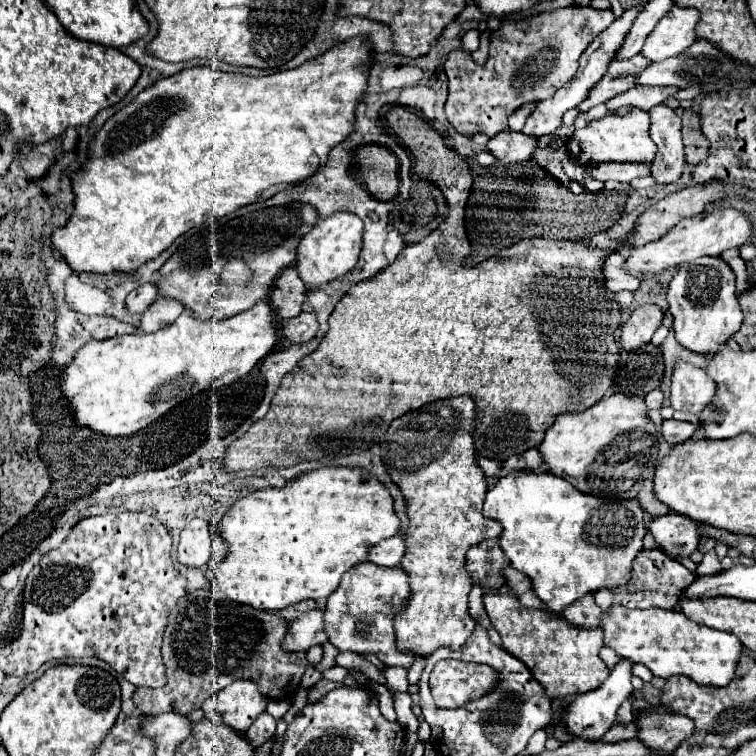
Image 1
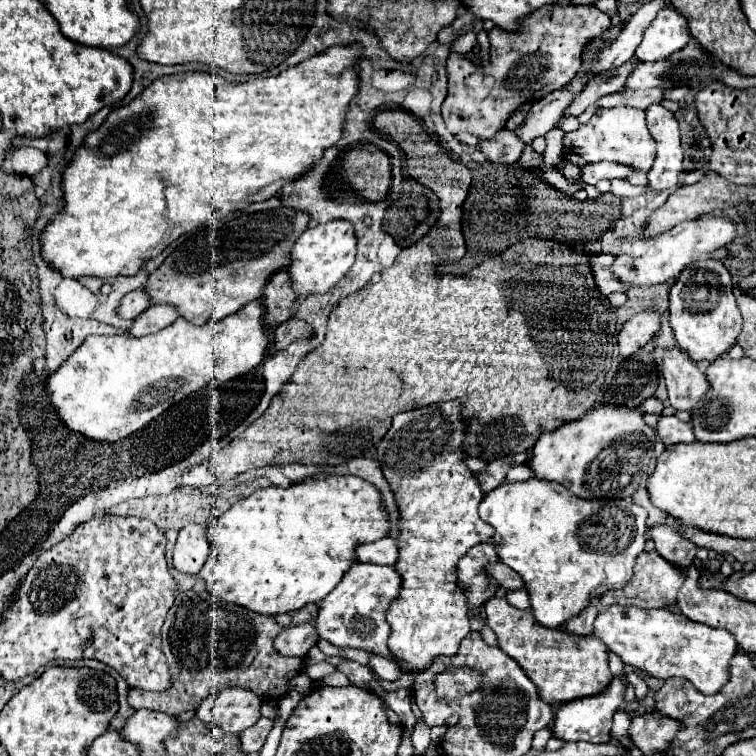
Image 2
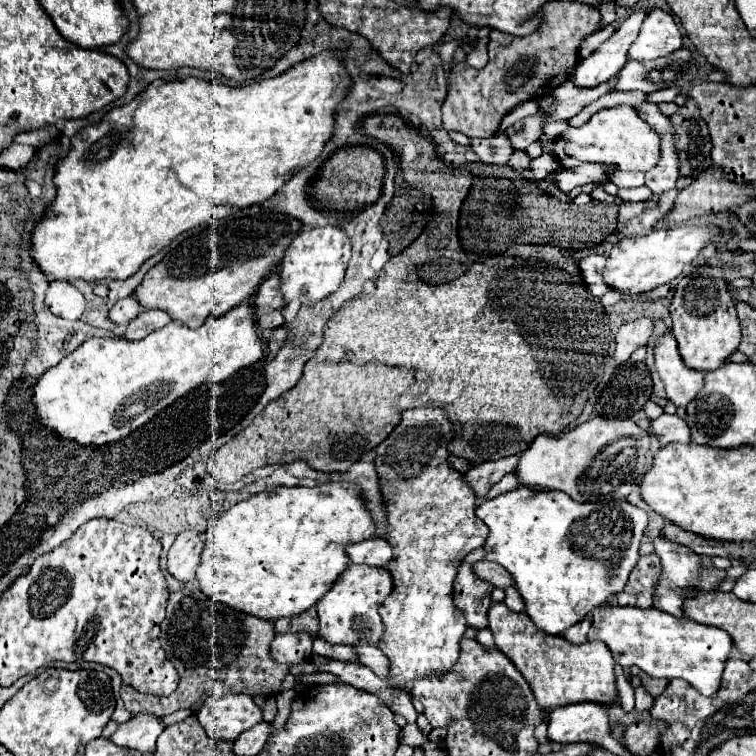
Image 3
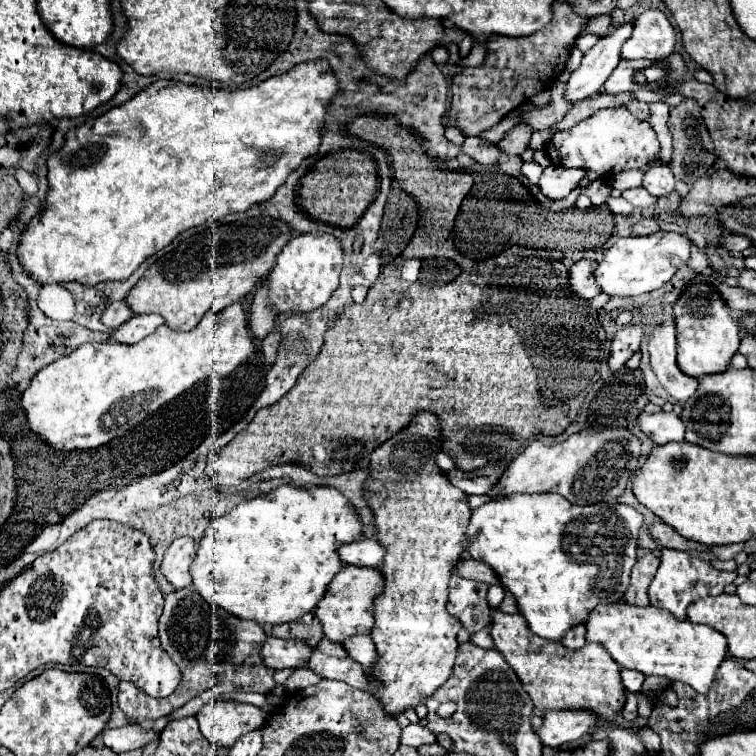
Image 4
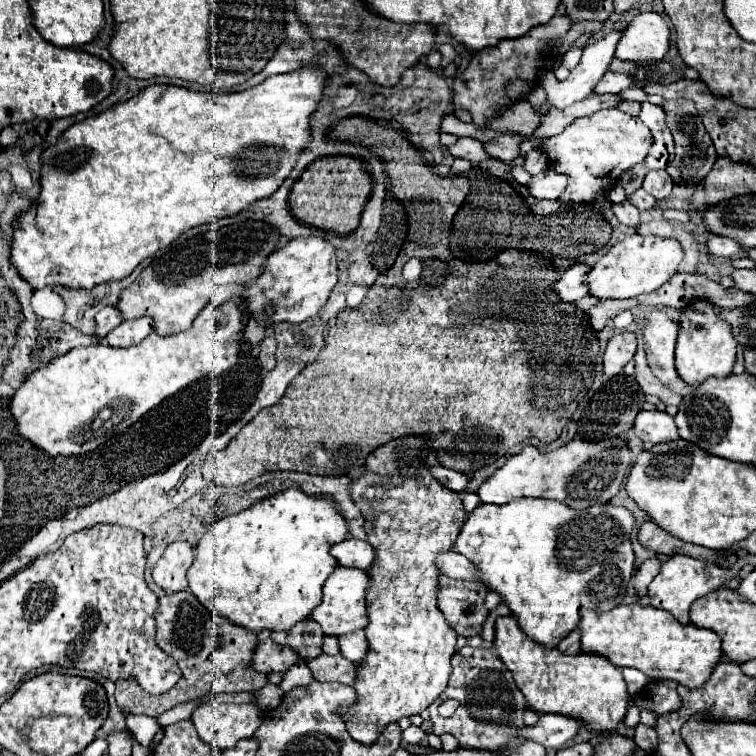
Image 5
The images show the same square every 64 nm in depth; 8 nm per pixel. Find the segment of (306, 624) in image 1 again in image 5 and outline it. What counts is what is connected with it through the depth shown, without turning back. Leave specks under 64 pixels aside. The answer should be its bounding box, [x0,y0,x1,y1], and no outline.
[252,634,298,674]

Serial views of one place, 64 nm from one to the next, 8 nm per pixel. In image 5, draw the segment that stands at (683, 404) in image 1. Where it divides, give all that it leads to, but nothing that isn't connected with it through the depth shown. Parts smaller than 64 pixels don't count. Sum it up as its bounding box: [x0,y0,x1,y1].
[642,310,690,394]

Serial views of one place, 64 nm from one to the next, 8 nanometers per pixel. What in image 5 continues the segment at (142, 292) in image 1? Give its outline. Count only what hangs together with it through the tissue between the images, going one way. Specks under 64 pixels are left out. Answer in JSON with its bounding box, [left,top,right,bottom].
[94,306,122,338]

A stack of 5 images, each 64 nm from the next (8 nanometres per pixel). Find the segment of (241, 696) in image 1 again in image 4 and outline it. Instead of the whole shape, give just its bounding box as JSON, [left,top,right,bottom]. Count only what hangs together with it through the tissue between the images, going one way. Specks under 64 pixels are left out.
[196,700,266,748]

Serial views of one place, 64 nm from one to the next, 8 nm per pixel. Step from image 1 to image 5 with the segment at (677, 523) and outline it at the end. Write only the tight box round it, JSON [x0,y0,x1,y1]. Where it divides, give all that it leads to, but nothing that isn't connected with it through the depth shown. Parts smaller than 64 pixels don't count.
[648,554,742,624]

